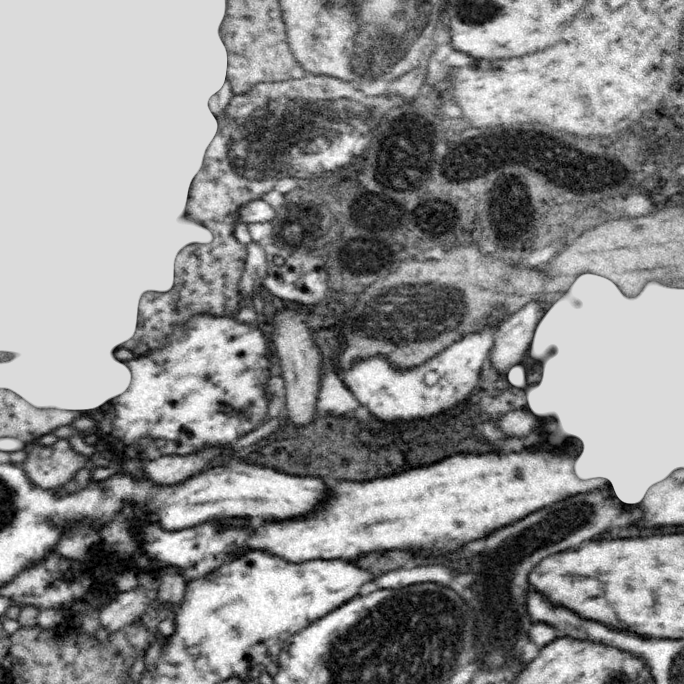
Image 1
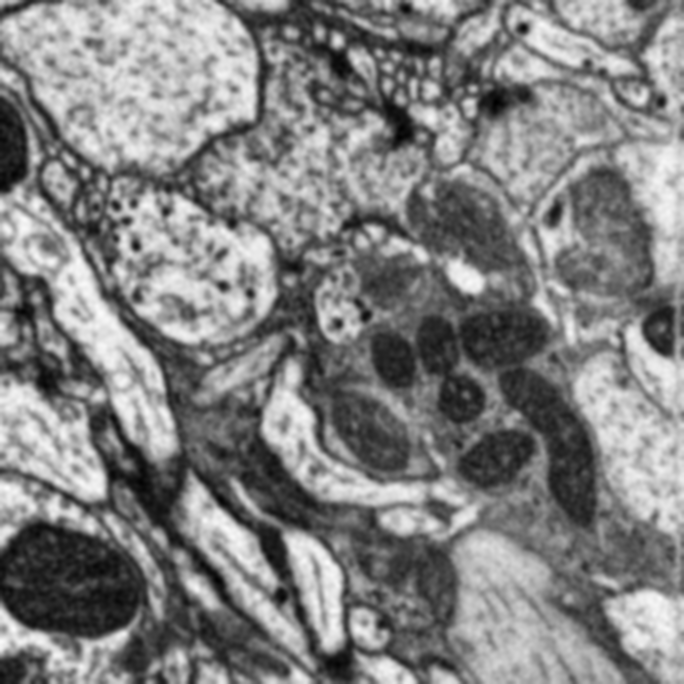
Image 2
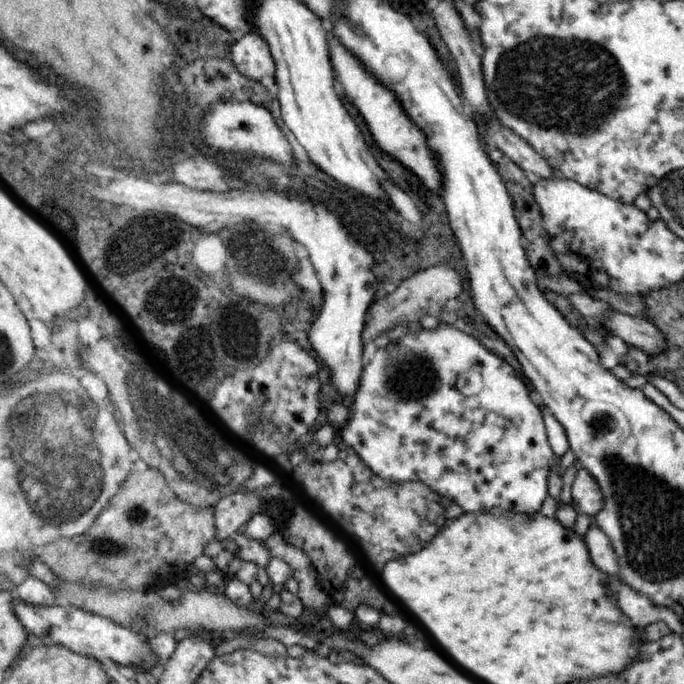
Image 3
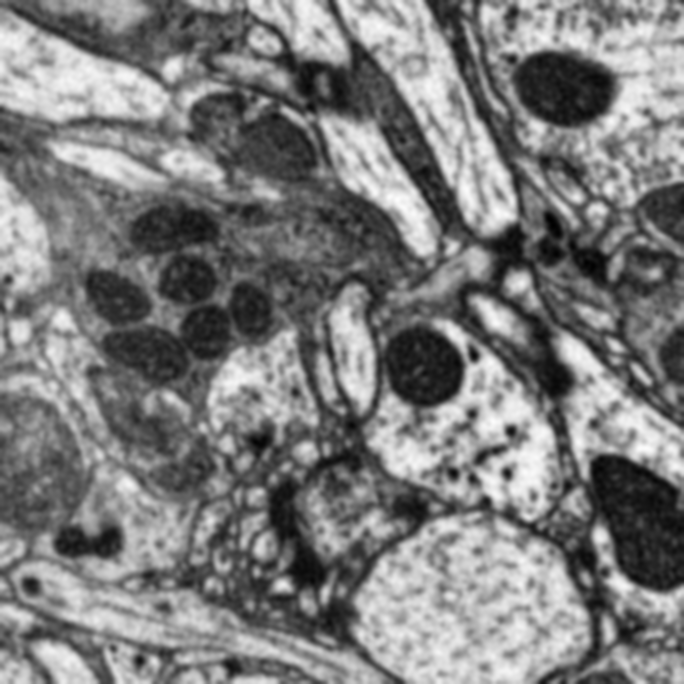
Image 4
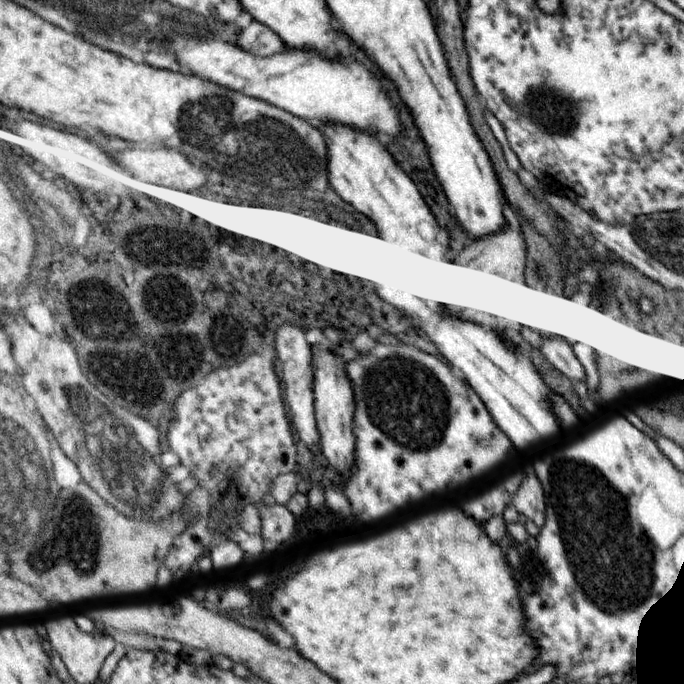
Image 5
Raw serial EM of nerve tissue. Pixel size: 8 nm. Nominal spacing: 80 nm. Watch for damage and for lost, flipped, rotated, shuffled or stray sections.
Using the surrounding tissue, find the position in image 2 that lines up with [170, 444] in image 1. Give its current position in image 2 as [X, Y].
[129, 276]

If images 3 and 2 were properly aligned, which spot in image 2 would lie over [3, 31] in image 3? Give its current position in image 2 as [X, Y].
[623, 674]

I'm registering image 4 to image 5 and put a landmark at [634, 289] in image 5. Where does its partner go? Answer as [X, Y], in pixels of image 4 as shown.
[639, 260]

